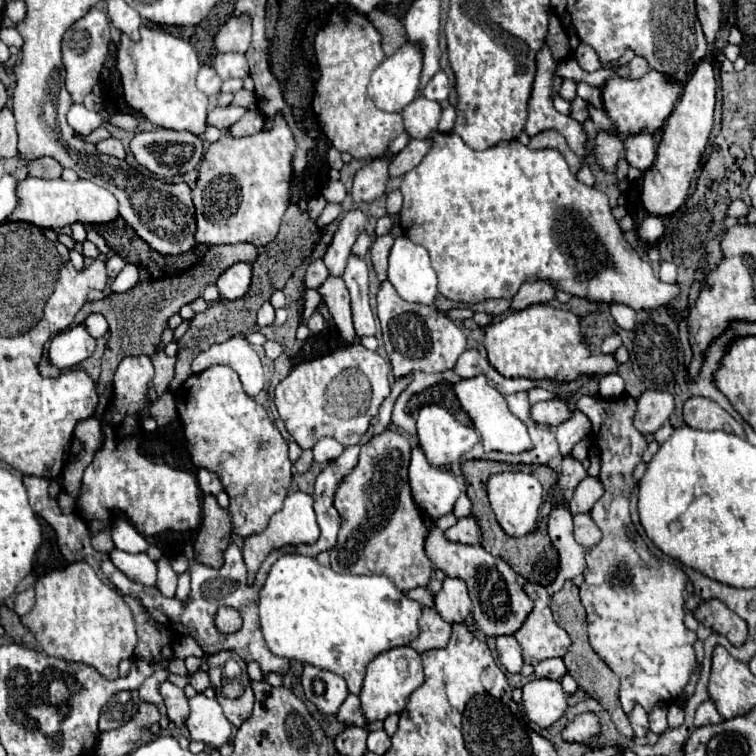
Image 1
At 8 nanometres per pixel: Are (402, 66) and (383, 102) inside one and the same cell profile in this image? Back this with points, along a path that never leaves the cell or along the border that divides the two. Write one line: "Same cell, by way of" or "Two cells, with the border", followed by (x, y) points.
Same cell, by way of (391, 85)

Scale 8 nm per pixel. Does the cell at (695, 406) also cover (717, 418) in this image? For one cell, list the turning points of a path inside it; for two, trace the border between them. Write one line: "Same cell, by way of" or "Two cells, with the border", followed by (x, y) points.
Same cell, by way of (708, 409)

